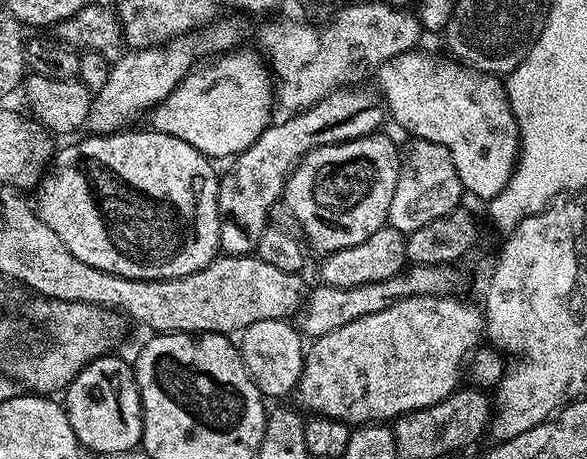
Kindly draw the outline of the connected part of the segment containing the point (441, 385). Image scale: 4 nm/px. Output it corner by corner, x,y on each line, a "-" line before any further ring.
425,294
402,298
380,312
372,312
372,316
360,316
360,320
352,320
352,324
344,324
344,328
328,332
328,336
313,339
306,350
296,399
314,416
351,424
385,423
401,414
428,408
459,389
458,377
461,374
463,377
464,363
483,338
483,311
465,302
462,296

